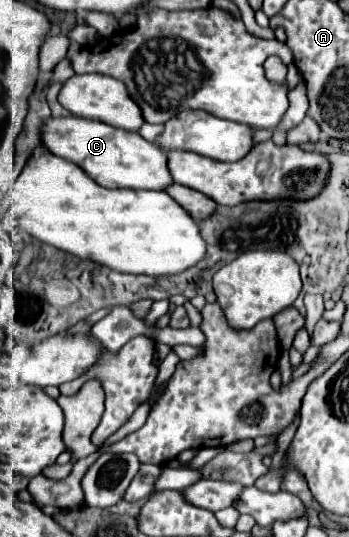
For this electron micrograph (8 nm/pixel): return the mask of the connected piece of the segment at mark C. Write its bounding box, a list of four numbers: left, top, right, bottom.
[40,115,172,191]

